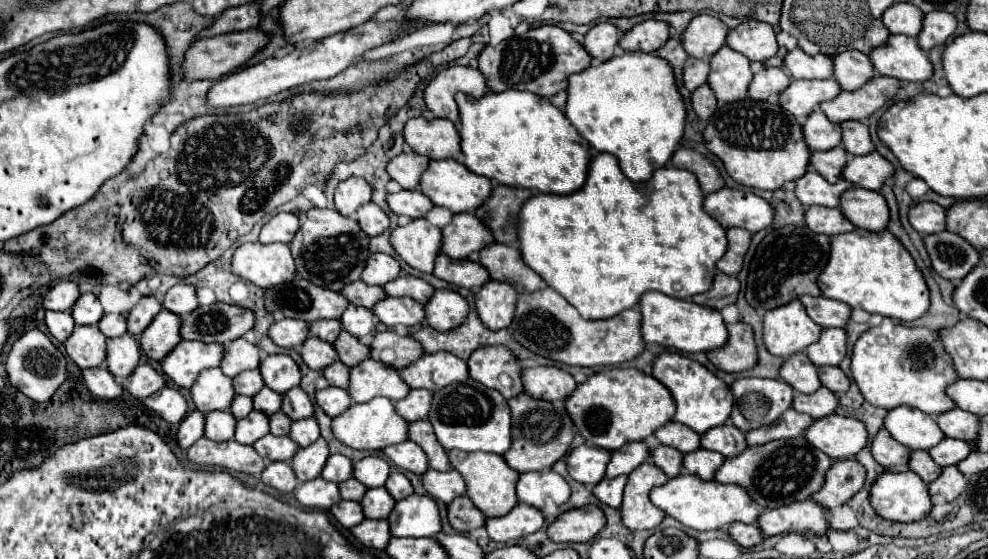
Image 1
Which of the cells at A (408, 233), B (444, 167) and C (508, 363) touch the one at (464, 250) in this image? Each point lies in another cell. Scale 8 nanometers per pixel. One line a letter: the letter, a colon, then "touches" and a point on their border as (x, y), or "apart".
A: touches (440, 240)
B: touches (463, 212)
C: apart

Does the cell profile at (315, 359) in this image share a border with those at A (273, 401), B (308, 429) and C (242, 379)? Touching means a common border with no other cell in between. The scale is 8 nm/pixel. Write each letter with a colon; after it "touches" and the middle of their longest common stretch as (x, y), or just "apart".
A: apart
B: apart
C: apart

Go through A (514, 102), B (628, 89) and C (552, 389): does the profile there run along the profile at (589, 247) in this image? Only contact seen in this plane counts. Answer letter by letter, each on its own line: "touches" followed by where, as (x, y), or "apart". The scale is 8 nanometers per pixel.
A: touches (569, 192)
B: touches (622, 171)
C: apart

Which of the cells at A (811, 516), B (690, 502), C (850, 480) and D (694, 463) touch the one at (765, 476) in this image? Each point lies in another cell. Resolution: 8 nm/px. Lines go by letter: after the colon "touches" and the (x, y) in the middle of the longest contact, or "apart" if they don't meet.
A: touches (785, 504)
B: touches (742, 488)
C: touches (823, 479)
D: touches (718, 468)

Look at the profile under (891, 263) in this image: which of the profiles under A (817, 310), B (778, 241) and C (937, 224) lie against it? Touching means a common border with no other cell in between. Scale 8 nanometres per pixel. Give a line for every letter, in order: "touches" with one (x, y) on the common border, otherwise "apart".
A: touches (836, 300)
B: touches (824, 268)
C: apart

